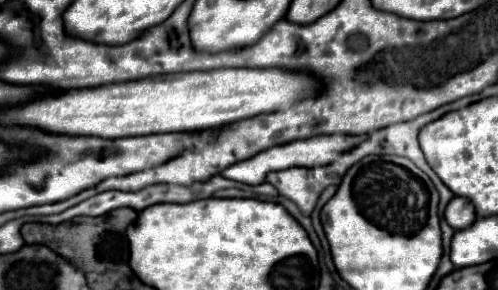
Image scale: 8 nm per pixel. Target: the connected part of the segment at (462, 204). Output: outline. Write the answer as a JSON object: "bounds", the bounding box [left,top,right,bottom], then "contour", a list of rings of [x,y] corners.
{"bounds":[444,196,476,230],"contour":[[[454,196],[444,210],[444,218],[454,230],[462,230],[464,226],[470,226],[470,222],[476,220],[476,212],[470,200],[462,196]]]}

